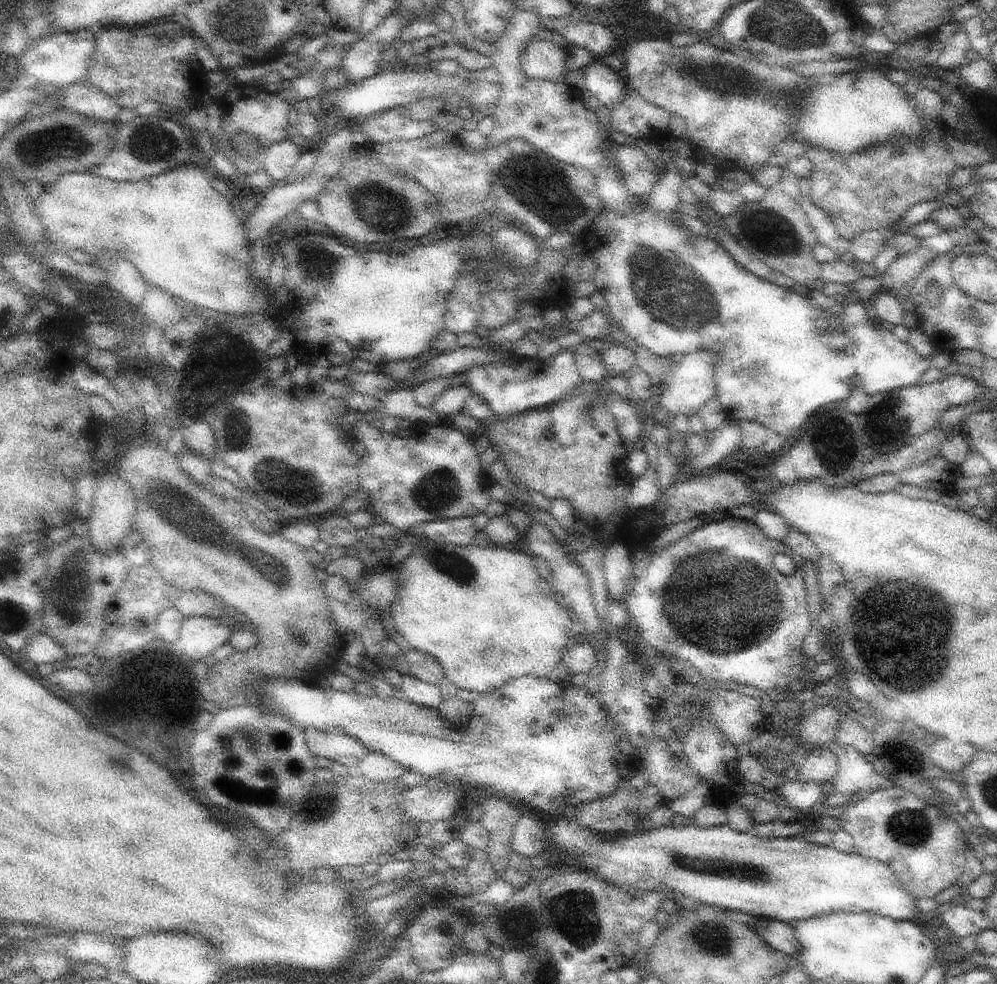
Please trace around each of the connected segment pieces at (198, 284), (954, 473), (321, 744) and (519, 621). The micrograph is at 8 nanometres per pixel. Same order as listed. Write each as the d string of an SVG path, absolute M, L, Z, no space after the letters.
M191 162L141 182L113 182L95 172L65 174L43 190L43 196L39 196L39 202L33 202L33 208L45 228L45 240L59 252L81 250L91 258L103 252L117 254L117 258L131 262L149 284L169 292L181 302L191 302L195 308L217 310L221 318L255 314L259 320L267 320L265 314L259 314L265 312L265 300L261 300L265 296L255 286L259 282L255 282L251 272L253 256L243 228L245 216L231 212L231 202L213 190L211 180L211 176Z
M941 454L929 456L921 464L897 474L901 484L919 486L921 490L939 490L941 494L955 494L955 480L961 478L961 466L947 462Z
M307 728L303 732L305 732L305 744L309 746L313 758L317 756L317 758L333 760L345 768L355 768L365 758L365 746L357 738L345 734L343 730L319 732Z
M419 534L419 548L417 548L417 552L407 556L403 566L399 568L399 590L397 590L397 600L391 606L391 618L395 622L395 630L407 640L407 644L413 650L427 652L427 654L431 654L439 662L439 666L443 668L445 682L455 684L457 690L469 690L469 692L475 690L475 692L479 692L479 696L487 694L487 692L493 692L493 690L499 690L501 686L517 680L521 676L555 678L555 670L557 670L559 664L565 662L567 650L569 650L569 644L571 644L571 638L573 638L573 630L571 630L573 618L571 618L569 610L563 608L563 602L557 598L555 590L551 588L551 582L547 582L545 578L539 576L539 572L537 572L537 568L533 564L533 558L529 554L507 552L505 548L499 548L499 546L493 546L493 544L485 546L485 548L479 548L477 544L459 548L459 546L443 544L443 542L433 542L427 536L423 536L423 534Z

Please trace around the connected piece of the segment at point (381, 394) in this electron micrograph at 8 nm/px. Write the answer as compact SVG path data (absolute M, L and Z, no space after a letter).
M353 370L347 372L345 380L351 382L351 388L359 394L367 394L379 402L387 400L387 396L391 392L397 390L397 380L393 380L391 376L385 376L385 374L379 374L379 372L373 372L373 374L355 374Z

